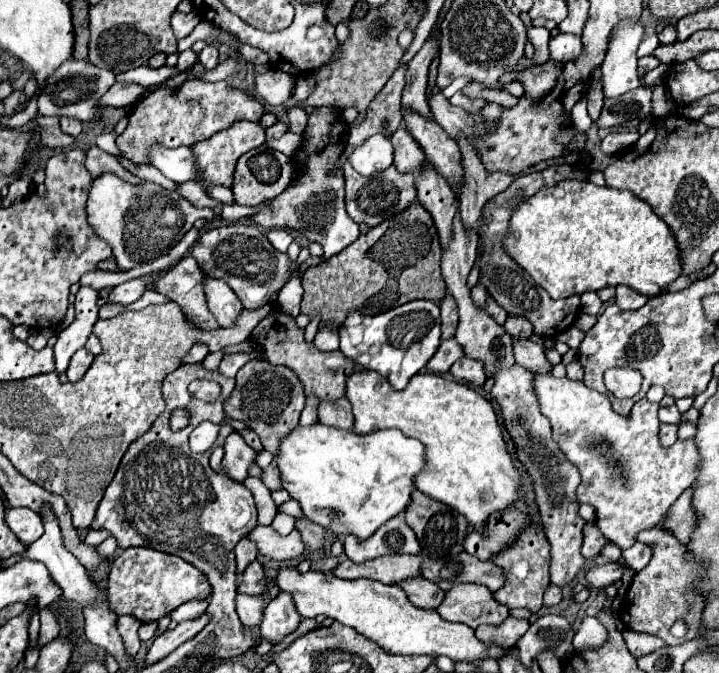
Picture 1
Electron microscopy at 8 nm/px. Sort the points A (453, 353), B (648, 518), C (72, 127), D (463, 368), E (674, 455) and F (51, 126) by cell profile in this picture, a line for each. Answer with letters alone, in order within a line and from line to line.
A
B E
C
D
F

